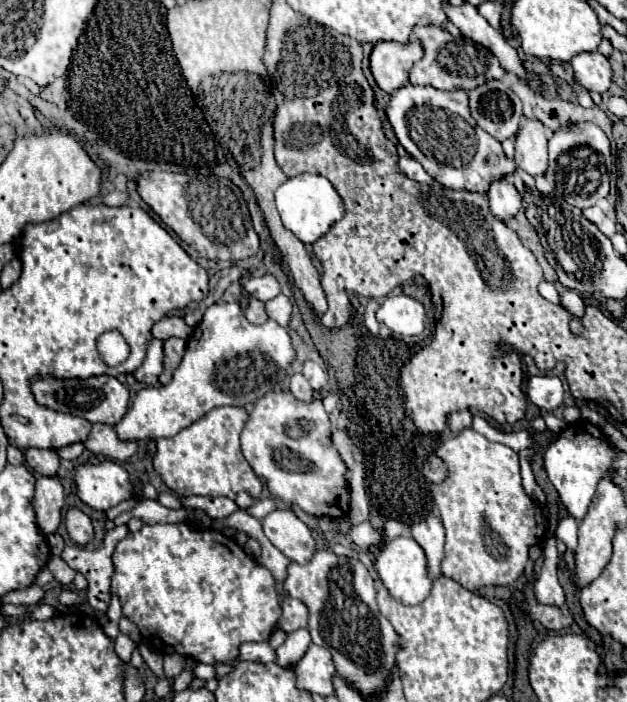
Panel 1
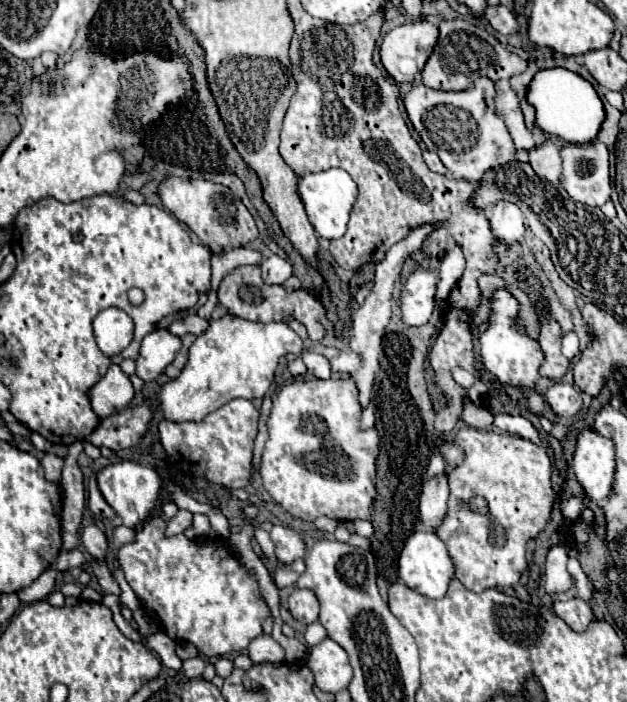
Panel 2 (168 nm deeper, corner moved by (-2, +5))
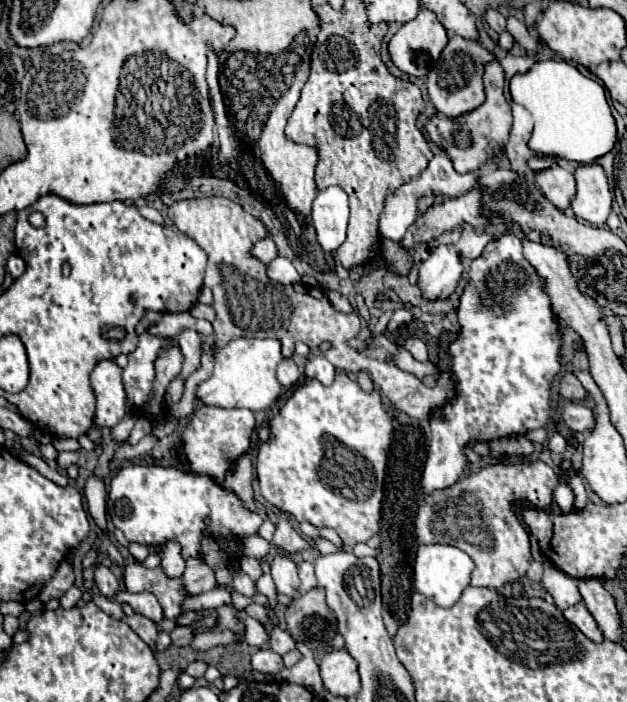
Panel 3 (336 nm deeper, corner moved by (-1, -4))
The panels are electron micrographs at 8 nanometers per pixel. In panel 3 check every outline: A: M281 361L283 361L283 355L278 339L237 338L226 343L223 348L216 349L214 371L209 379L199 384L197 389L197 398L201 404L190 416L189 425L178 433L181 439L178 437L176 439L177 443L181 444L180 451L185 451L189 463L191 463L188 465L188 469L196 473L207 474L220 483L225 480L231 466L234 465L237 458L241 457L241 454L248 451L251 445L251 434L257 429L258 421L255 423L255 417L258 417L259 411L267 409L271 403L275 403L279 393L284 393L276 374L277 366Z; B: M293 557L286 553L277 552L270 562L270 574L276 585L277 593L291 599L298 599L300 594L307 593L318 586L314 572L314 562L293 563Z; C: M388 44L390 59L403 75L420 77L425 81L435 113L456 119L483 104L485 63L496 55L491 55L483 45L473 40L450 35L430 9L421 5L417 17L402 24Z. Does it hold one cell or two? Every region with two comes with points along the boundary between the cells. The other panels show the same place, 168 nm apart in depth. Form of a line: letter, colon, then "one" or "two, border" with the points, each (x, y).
A: two, border (201, 404), (244, 407), (257, 413)
B: two, border (298, 563), (297, 574), (300, 585), (297, 590), (300, 593)
C: two, border (449, 34), (444, 49), (428, 71), (425, 80)

